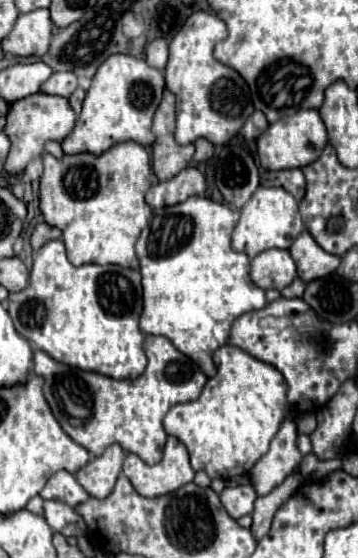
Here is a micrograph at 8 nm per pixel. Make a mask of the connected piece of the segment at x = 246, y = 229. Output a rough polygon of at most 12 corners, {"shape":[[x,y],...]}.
{"shape":[[260,185],[240,211],[232,249],[252,259],[302,231],[296,199]]}

